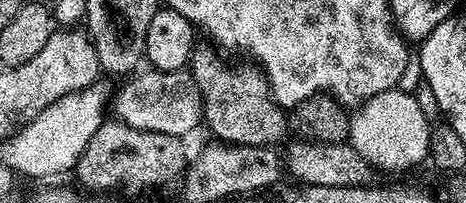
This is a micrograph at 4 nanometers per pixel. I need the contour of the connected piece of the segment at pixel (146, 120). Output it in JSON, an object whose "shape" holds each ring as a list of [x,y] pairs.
{"shape":[[[145,69],[122,83],[125,84],[112,96],[111,111],[112,114],[113,111],[117,114],[114,116],[120,122],[131,125],[131,129],[143,129],[144,131],[185,137],[188,136],[188,131],[202,126],[201,94],[197,88],[197,82],[194,81],[188,70],[155,71]]]}

